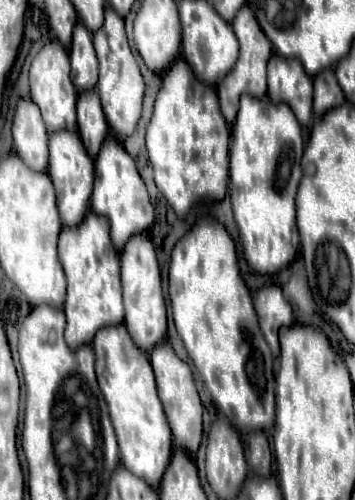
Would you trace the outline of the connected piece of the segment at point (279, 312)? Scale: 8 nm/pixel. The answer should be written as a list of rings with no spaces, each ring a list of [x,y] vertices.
[[[279,285],[263,287],[255,293],[255,309],[261,317],[261,331],[273,351],[273,355],[279,355],[279,341],[277,333],[281,327],[287,327],[293,323],[293,311],[289,301],[283,297],[283,289]]]

